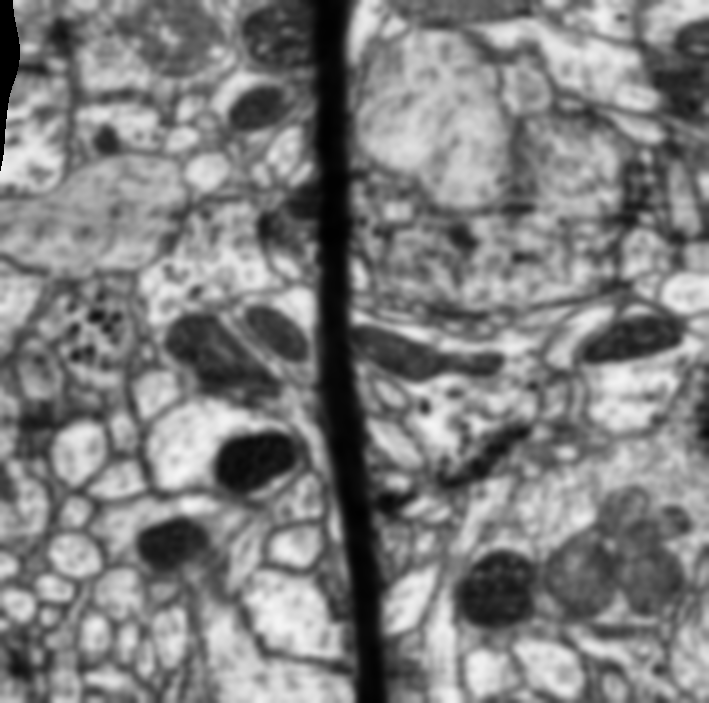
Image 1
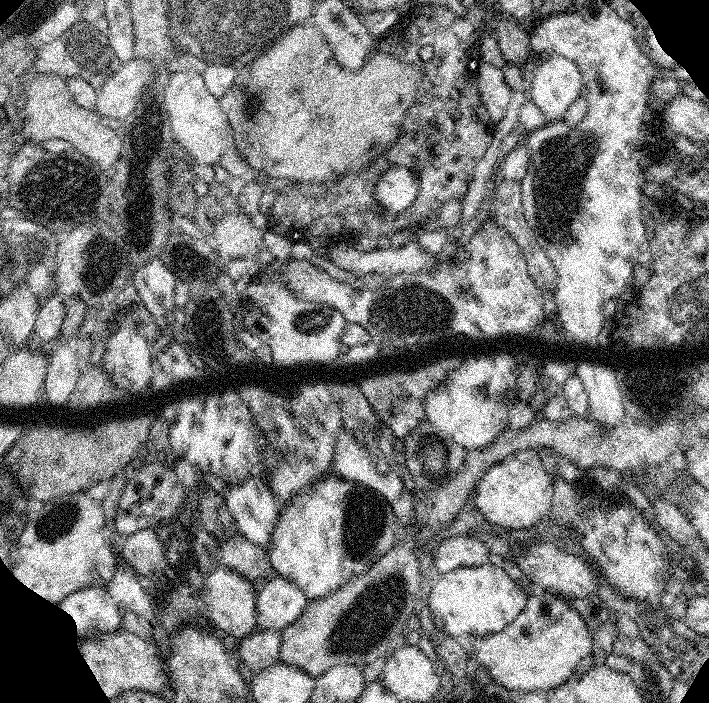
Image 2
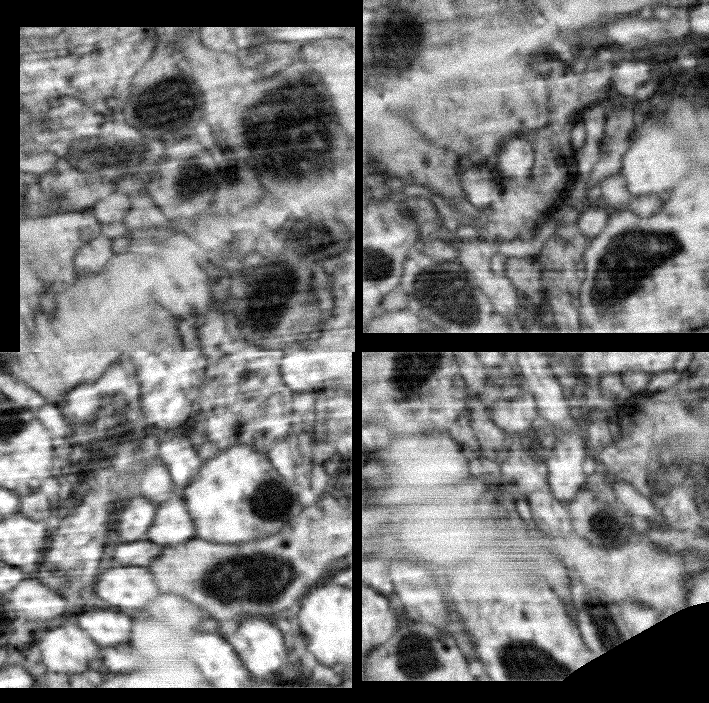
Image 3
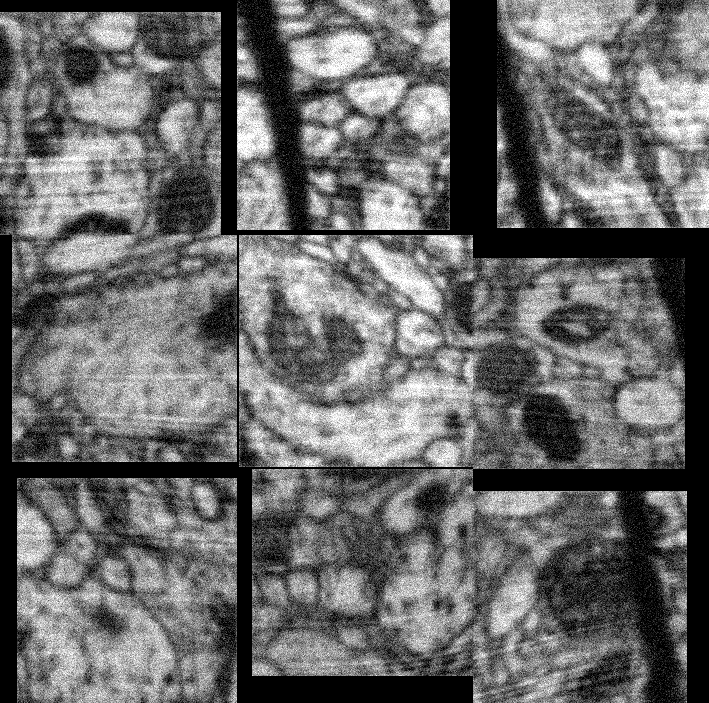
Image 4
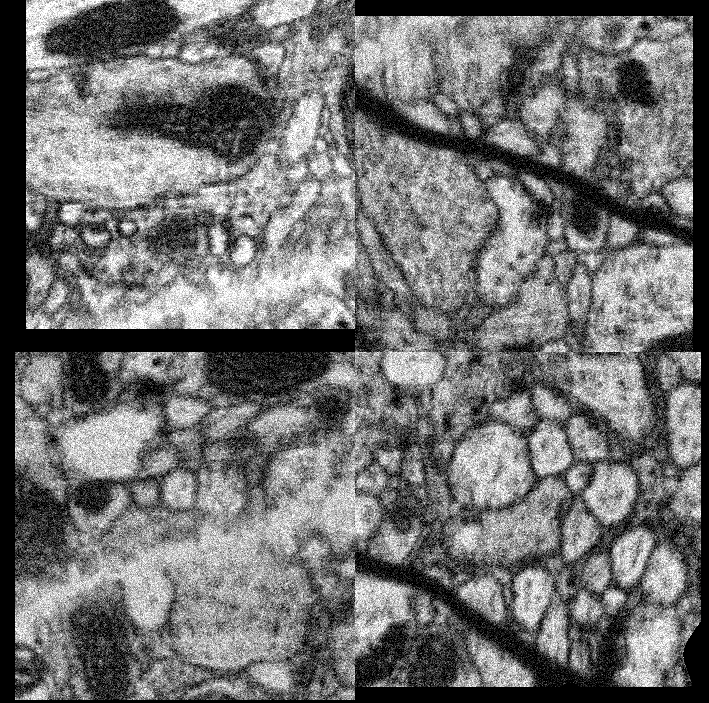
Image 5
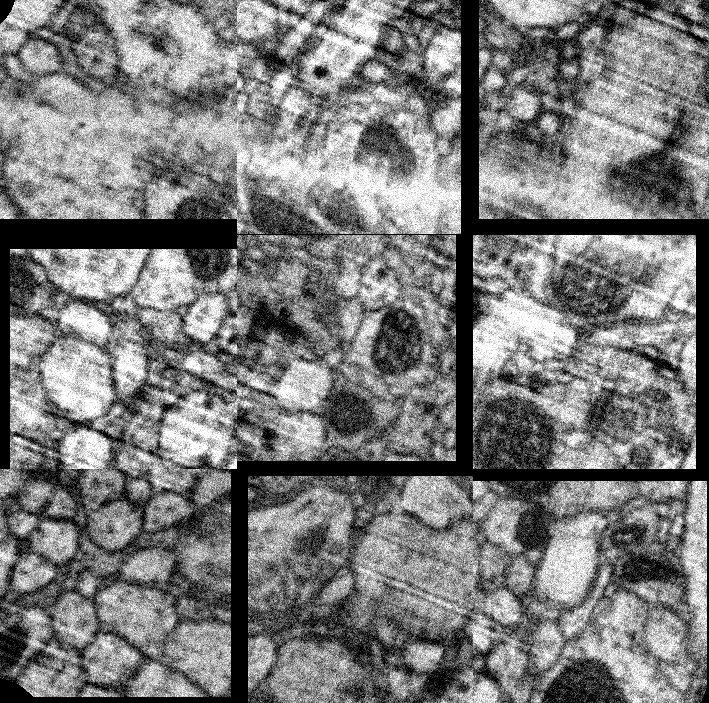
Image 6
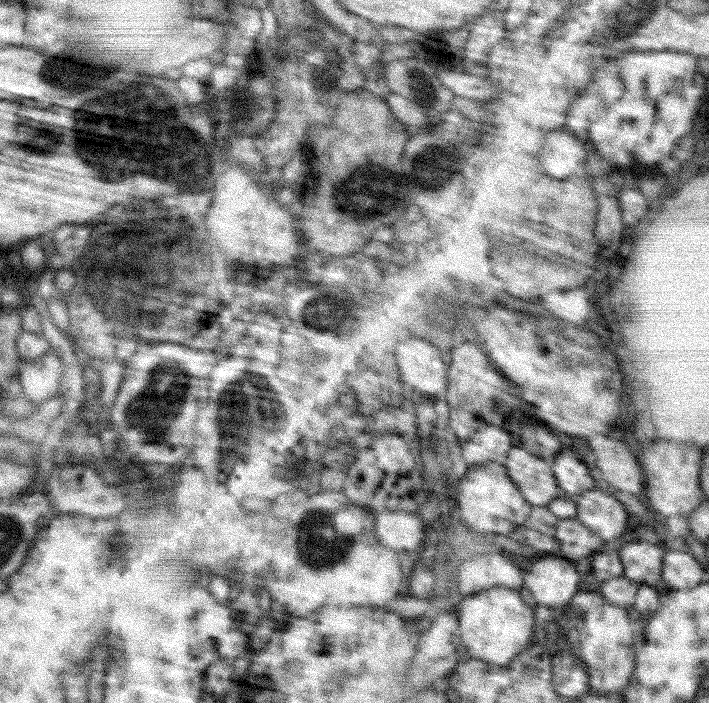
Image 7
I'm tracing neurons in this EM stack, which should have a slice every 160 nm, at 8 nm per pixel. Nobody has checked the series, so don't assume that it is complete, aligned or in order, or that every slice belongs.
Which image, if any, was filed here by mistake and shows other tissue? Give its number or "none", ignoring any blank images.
none

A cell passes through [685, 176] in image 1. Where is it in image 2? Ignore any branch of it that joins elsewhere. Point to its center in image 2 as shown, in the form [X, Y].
[513, 43]

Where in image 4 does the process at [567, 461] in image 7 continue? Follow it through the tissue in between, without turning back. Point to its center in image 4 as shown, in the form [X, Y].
[281, 2]

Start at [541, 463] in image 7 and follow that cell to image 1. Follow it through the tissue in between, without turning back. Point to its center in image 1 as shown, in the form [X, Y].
[121, 480]

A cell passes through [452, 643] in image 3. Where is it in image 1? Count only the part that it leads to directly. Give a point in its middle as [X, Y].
[243, 682]

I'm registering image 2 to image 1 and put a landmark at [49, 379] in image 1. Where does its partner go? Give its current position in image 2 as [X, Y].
[144, 558]

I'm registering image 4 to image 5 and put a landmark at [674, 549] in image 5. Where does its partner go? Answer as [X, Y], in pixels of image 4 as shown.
[428, 87]

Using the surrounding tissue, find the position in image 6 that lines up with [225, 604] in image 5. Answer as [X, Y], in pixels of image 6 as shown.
[411, 587]

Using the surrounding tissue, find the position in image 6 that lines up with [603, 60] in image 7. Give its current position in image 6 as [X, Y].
[530, 697]

